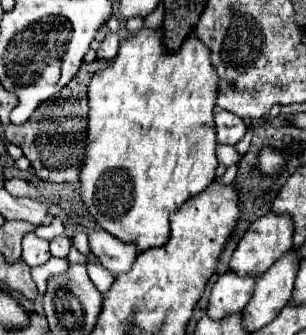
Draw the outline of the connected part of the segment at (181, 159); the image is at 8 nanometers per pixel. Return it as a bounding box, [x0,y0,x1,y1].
[79,29,217,253]

